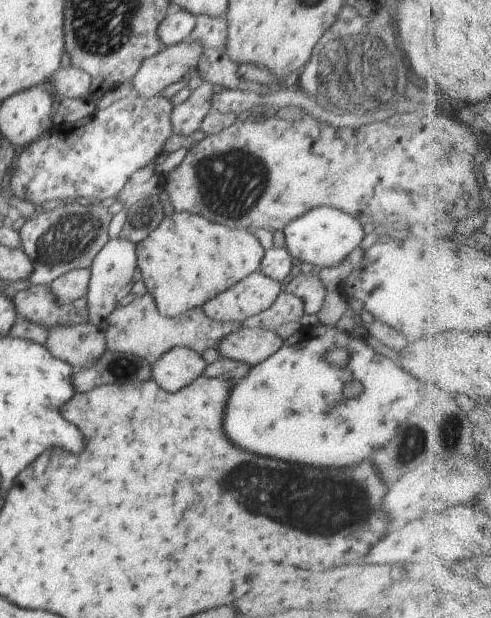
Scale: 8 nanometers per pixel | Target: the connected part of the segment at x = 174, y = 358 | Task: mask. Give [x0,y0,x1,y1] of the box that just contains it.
[151,347,208,392]

